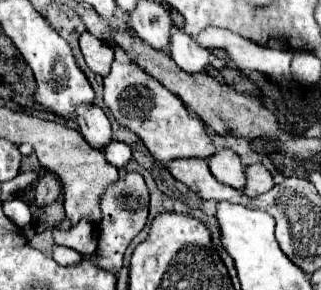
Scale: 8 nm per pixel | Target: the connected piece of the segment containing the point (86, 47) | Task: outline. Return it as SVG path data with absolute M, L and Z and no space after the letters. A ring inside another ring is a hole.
M87 31L81 35L79 43L81 43L81 53L85 57L87 67L97 75L107 77L109 69L111 69L111 63L113 63L113 47L95 39Z

